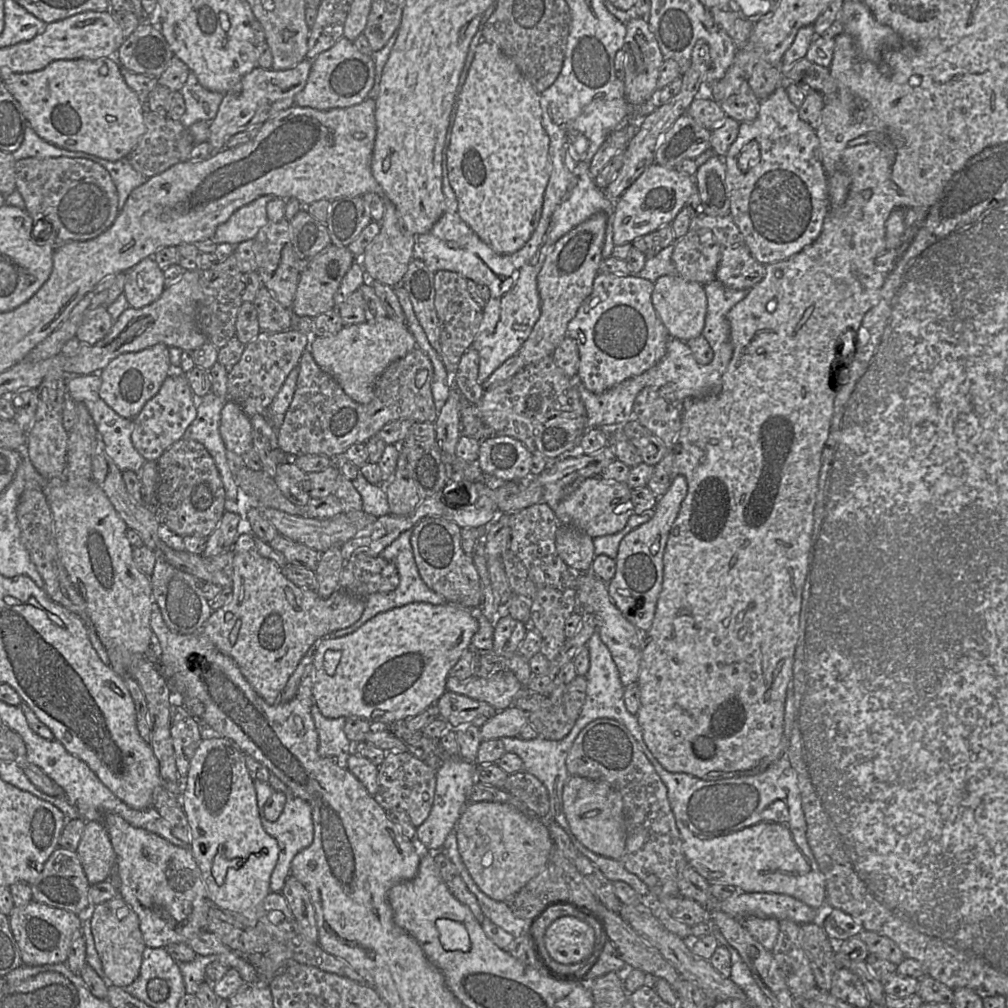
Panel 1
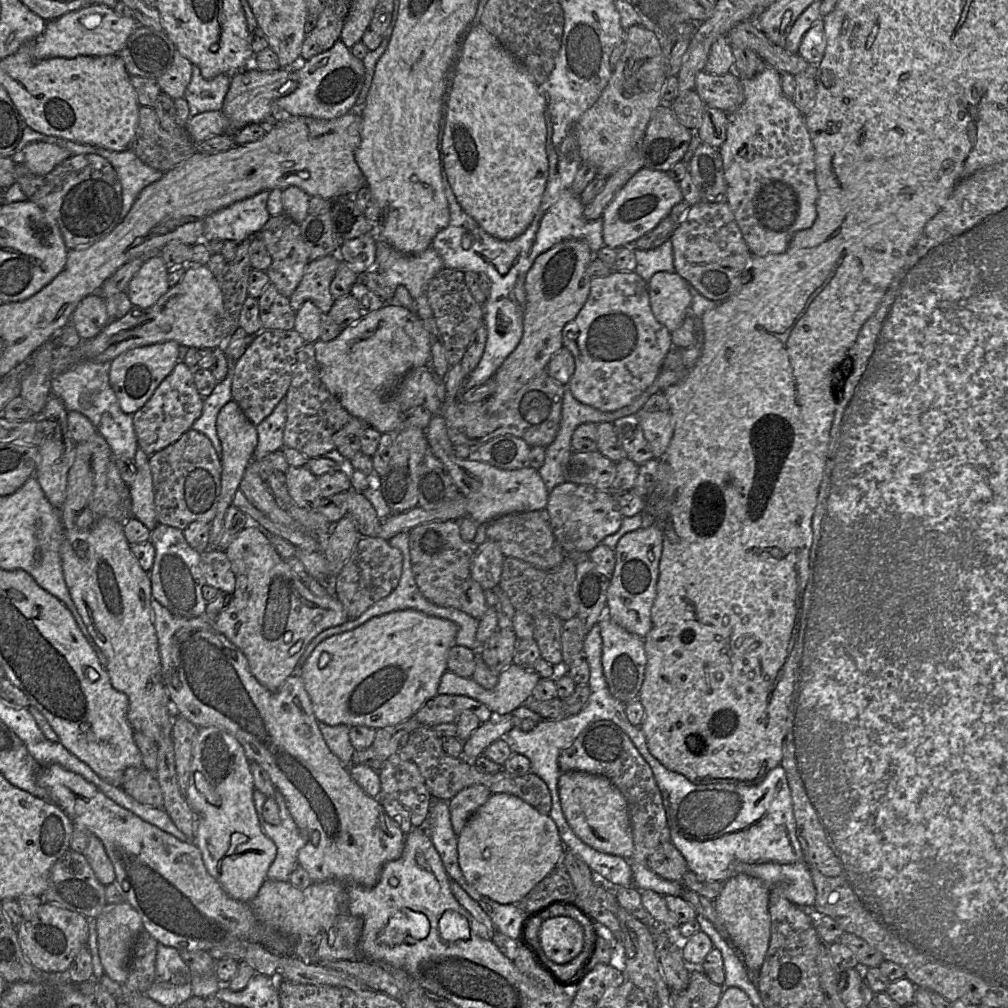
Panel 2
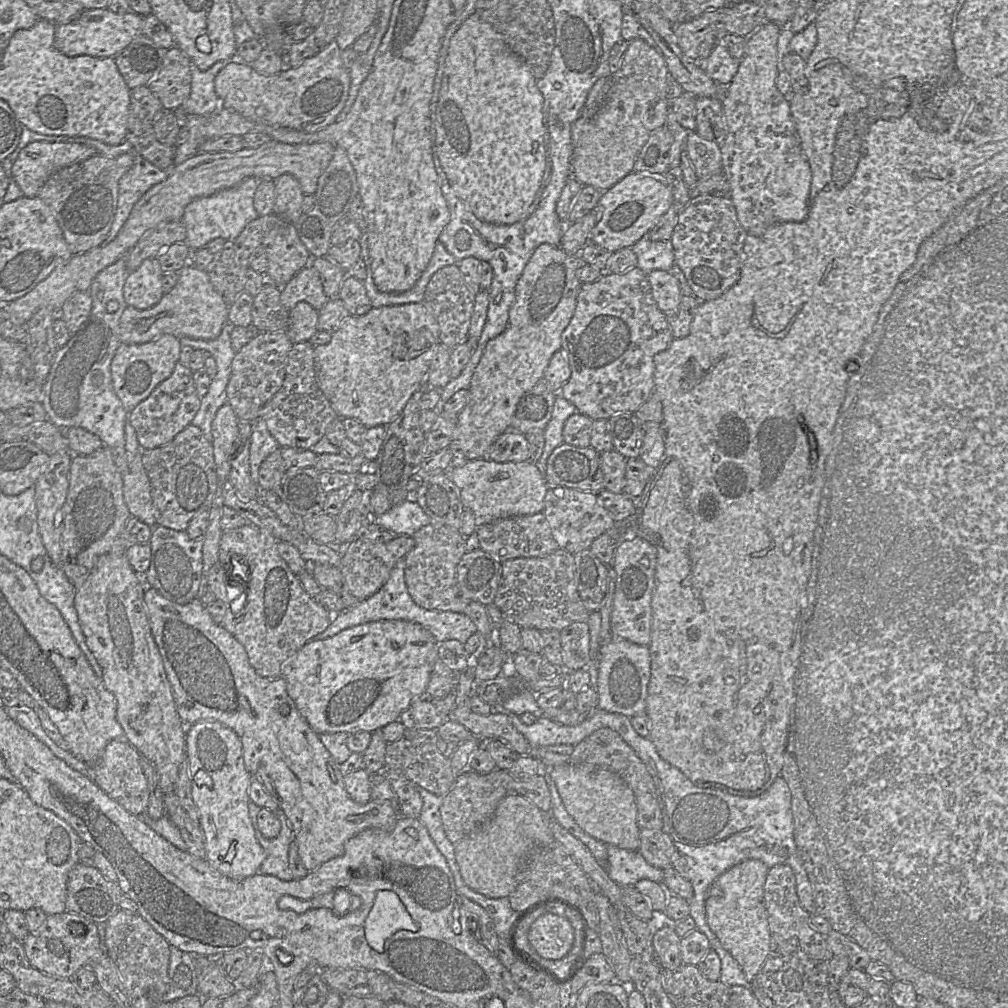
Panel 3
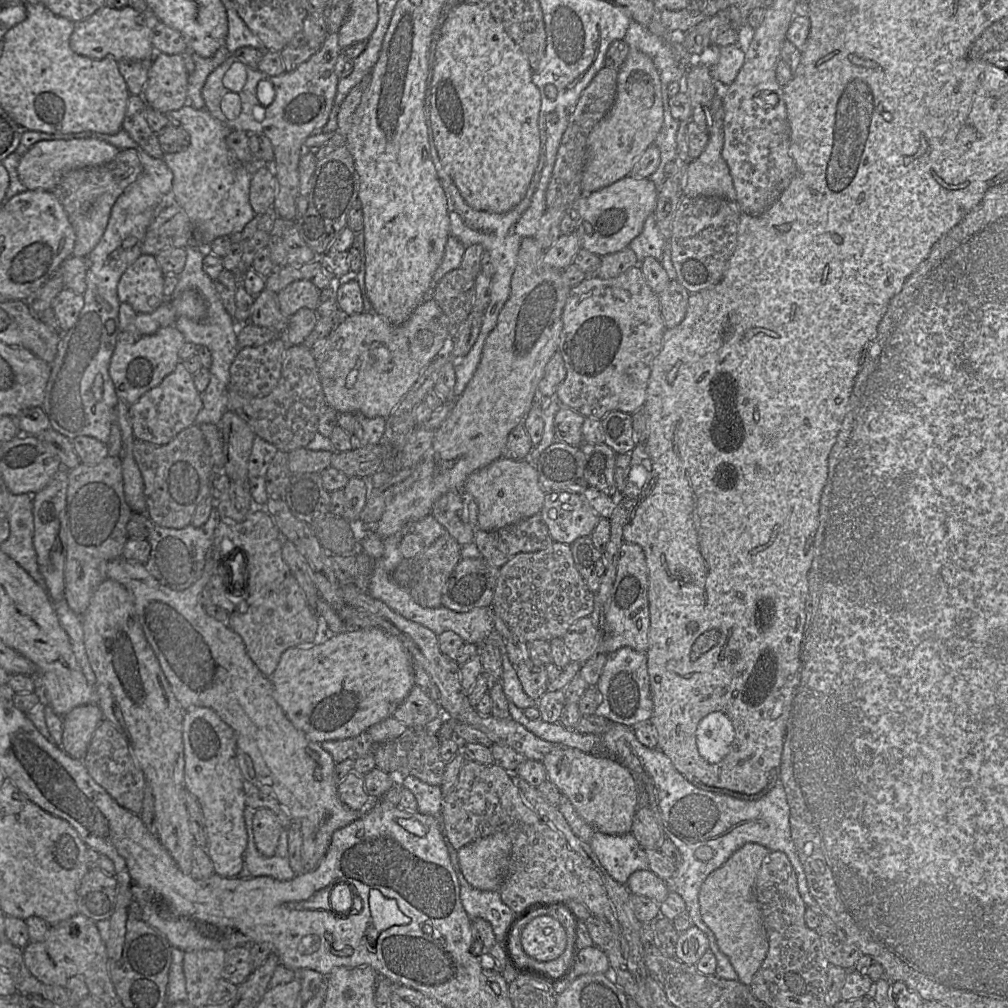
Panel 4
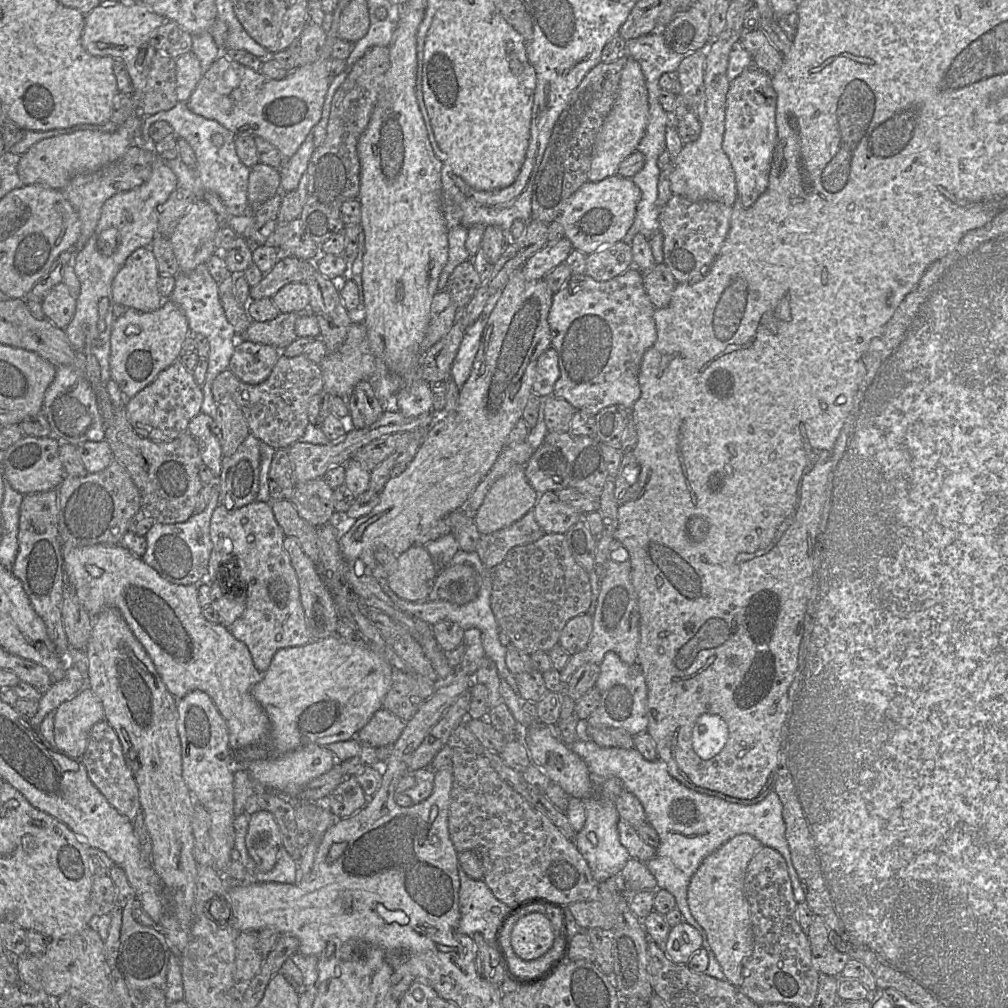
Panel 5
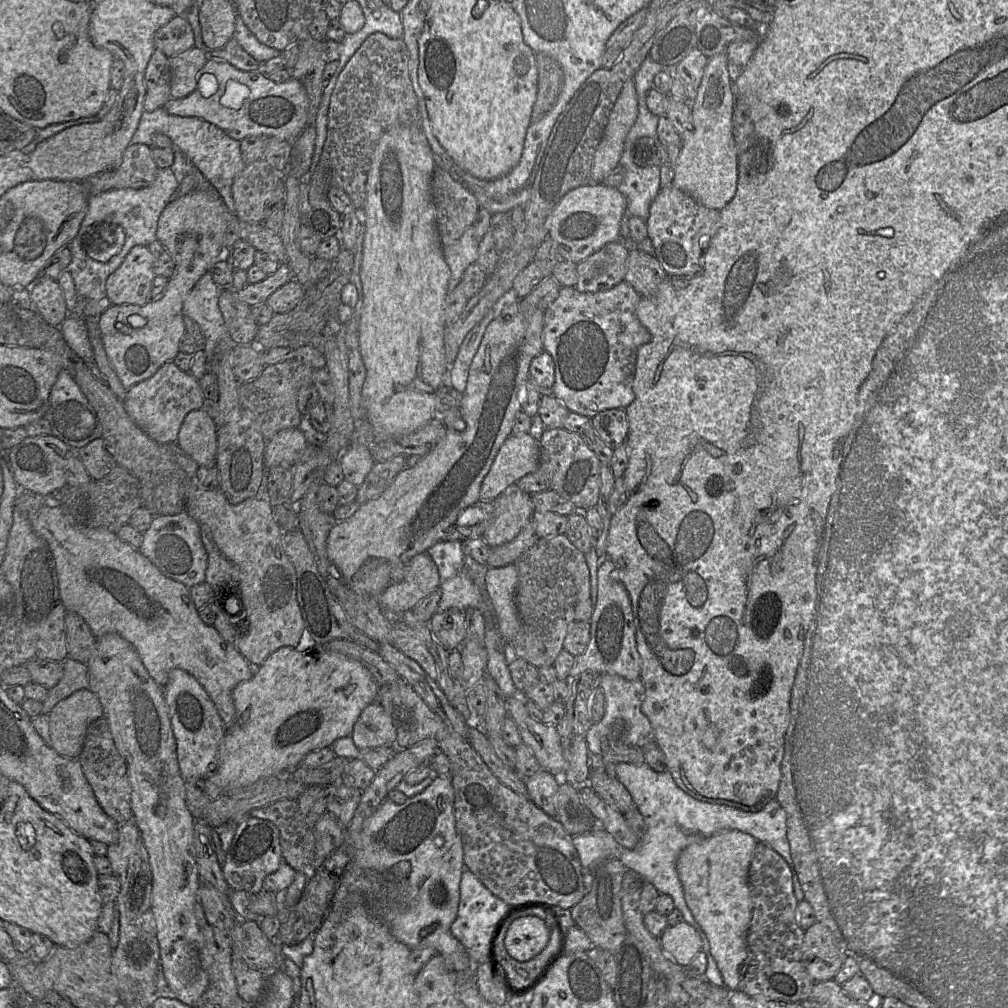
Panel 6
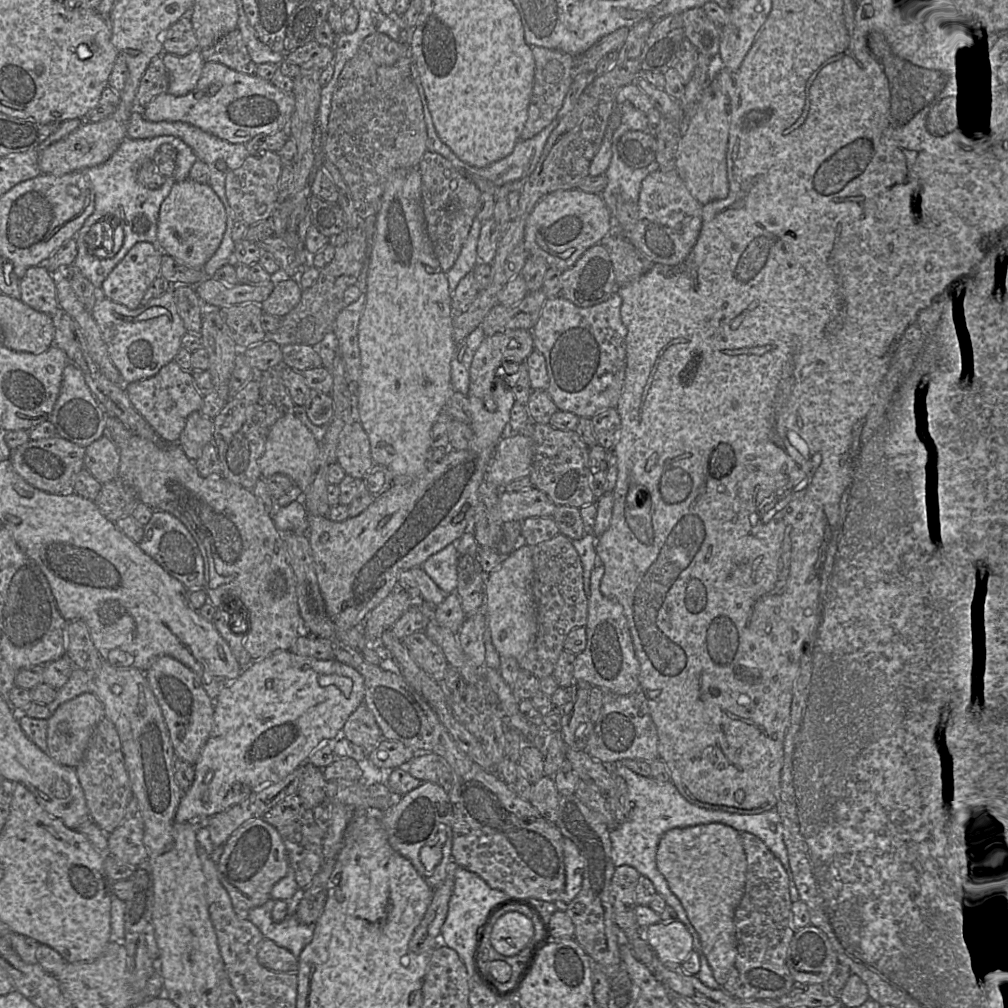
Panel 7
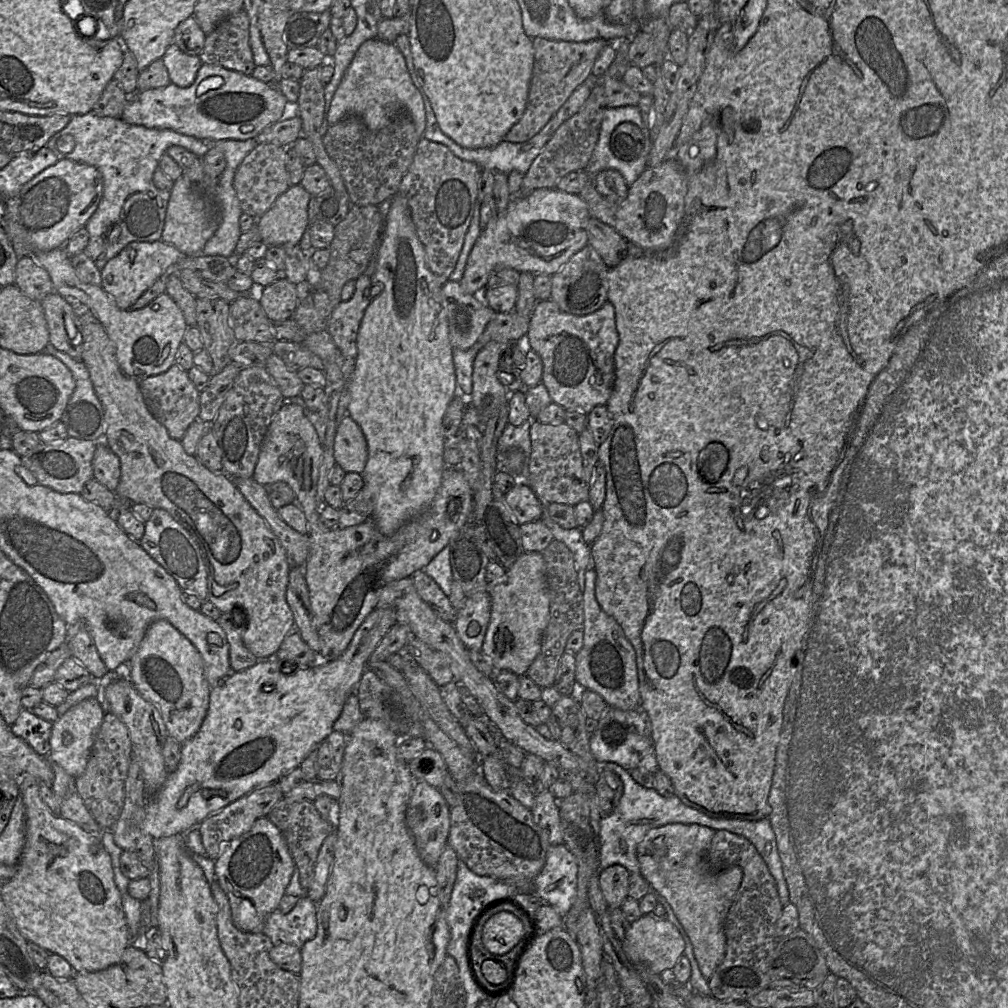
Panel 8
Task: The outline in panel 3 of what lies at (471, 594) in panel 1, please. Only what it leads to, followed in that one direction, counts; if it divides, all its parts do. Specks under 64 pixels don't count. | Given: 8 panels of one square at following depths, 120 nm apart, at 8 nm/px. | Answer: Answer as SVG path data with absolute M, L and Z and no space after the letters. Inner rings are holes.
M430 523L416 531L412 538L414 547L405 555L405 582L412 600L427 610L452 611L467 615L477 631L493 646L494 626L486 606L465 598L458 587L456 569L466 553L466 538L458 529L444 524Z

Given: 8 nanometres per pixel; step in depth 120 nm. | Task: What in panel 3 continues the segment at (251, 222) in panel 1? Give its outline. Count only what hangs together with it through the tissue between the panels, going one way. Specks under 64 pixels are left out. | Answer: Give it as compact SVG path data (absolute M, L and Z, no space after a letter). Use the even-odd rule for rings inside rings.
M247 178L237 186L190 202L182 218L187 231L186 244L190 250L196 251L204 248L217 238L234 241L250 222L257 219L259 215L254 207L254 195L259 181L260 179L257 178Z

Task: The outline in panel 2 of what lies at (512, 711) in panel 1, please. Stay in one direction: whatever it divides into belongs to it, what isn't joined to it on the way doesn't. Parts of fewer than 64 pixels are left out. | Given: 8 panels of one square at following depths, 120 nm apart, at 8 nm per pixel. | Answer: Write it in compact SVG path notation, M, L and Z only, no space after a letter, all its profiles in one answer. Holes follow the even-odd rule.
M510 713L494 716L489 721L481 723L469 739L463 743L462 757L468 761L473 761L482 755L485 748L492 742L503 737L515 725L520 726L520 722Z

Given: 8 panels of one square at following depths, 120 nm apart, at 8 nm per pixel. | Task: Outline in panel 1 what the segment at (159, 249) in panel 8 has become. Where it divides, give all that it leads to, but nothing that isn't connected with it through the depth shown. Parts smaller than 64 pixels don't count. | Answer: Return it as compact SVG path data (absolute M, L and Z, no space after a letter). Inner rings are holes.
M147 257L127 272L124 294L132 308L155 302L165 290L164 272L153 257Z

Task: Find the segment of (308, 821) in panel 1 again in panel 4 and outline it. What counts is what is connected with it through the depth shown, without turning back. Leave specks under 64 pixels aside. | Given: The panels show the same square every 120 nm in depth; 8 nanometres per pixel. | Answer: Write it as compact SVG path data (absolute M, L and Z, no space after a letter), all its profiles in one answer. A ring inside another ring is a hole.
M246 807L244 819L248 843L244 853L244 864L251 876L269 876L280 881L293 879L297 873L292 869L288 854L288 829L283 829L277 849L272 857L261 854L254 841L252 821L256 809Z

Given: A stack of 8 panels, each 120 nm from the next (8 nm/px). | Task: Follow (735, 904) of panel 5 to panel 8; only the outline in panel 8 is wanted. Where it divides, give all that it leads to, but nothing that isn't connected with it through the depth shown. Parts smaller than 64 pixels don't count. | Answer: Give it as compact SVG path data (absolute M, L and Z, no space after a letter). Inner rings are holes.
M667 824L650 829L637 846L640 875L672 907L692 942L695 958L706 980L725 957L725 919L743 877L740 866L732 865L715 872L704 860L715 831L699 824Z

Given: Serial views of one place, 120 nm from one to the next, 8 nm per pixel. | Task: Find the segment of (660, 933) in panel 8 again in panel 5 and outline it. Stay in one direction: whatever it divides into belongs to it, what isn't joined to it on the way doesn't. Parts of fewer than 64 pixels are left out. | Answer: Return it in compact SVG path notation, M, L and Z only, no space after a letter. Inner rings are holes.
M687 922L671 928L665 953L676 964L688 965L691 957L702 948L702 936Z

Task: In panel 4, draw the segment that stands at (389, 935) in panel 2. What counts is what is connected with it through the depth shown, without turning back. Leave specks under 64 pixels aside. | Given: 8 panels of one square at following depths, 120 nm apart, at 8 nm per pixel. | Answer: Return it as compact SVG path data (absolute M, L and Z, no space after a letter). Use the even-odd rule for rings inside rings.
M377 889L370 891L369 903L372 923L367 929L366 936L372 945L374 945L382 931L394 925L407 925L411 921L411 919L399 909L395 899L385 897Z

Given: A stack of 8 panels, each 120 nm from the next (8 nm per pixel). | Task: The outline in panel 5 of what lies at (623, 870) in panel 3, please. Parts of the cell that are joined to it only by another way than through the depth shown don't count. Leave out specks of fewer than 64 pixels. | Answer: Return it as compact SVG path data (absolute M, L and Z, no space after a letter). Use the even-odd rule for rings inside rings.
M592 773L591 777L595 790L590 797L584 799L586 823L583 829L576 833L575 845L587 861L593 878L600 883L611 876L618 875L632 857L619 840L617 824L620 816L614 804L614 799L624 790L624 787L615 778L599 777Z

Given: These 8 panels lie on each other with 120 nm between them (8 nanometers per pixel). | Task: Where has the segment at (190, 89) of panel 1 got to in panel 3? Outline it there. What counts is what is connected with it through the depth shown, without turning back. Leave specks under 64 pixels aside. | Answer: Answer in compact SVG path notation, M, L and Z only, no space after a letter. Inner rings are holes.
M236 53L230 59L216 62L207 70L201 70L194 63L190 63L191 92L181 106L188 115L211 116L218 110L220 100L215 92L215 77L231 62L242 61L239 61Z

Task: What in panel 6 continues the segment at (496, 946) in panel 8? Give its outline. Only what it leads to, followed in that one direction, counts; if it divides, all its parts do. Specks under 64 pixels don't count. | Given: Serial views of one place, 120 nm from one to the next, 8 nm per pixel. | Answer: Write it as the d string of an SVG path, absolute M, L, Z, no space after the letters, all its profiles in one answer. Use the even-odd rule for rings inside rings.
M528 915L510 922L504 946L513 959L526 962L547 948L549 941L550 930L546 921L537 915Z

